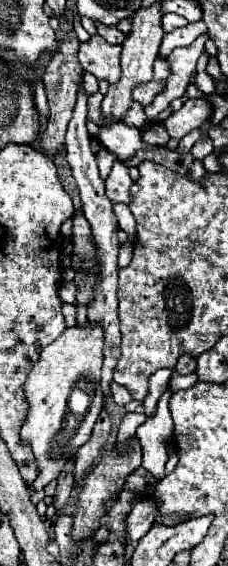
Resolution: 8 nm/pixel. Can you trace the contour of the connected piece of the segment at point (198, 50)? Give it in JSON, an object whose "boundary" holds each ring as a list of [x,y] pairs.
{"boundary":[[[199,35],[199,39],[187,47],[179,47],[175,49],[169,57],[167,57],[167,63],[169,63],[169,77],[165,81],[165,89],[163,93],[159,93],[155,97],[155,101],[151,105],[145,107],[145,115],[147,115],[147,121],[153,121],[161,111],[165,111],[169,107],[169,103],[177,97],[183,97],[187,85],[189,85],[189,79],[193,77],[195,73],[195,65],[197,65],[197,59],[201,57],[201,53],[205,51],[205,41],[209,39],[209,35]]]}

